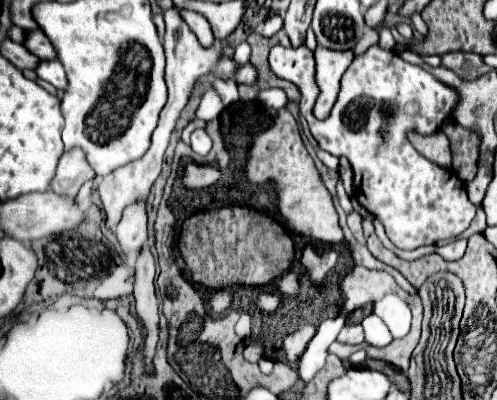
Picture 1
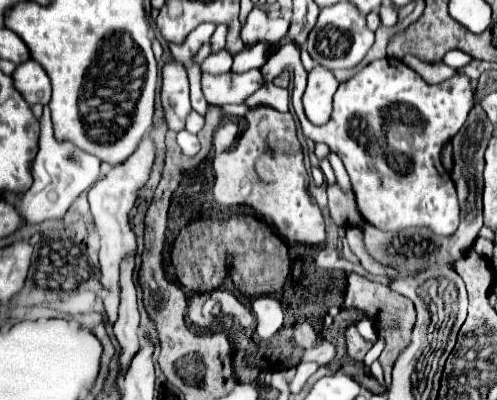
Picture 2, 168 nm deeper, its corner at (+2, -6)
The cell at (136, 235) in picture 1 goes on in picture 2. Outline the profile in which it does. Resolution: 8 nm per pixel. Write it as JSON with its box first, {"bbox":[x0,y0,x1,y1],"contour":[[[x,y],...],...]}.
{"bbox":[113,252,139,366],"contour":[[[131,252],[121,262],[121,302],[119,302],[119,316],[113,324],[113,332],[123,348],[119,362],[125,366],[133,352],[139,350],[139,310],[137,310],[137,286],[133,282],[135,274],[135,252]]]}

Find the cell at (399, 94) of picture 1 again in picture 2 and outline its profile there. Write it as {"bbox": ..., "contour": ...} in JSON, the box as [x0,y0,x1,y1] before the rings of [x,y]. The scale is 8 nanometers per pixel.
{"bbox":[261,44,473,236],"contour":[[[285,44],[279,48],[261,68],[263,78],[265,76],[279,76],[281,72],[293,72],[293,108],[305,138],[311,138],[313,142],[323,142],[329,146],[331,152],[335,152],[353,182],[355,200],[359,206],[359,212],[363,218],[385,232],[401,232],[409,226],[425,226],[437,236],[451,236],[459,228],[459,200],[457,190],[451,180],[451,174],[441,164],[441,148],[445,142],[449,142],[459,128],[465,124],[465,118],[473,106],[473,88],[469,84],[469,78],[463,74],[457,74],[441,84],[427,84],[415,70],[405,66],[401,60],[395,58],[381,58],[371,64],[367,64],[363,70],[359,70],[353,78],[340,84],[333,97],[333,116],[325,126],[313,126],[305,118],[301,98],[307,85],[307,75],[301,58],[299,48],[295,44]]]}

